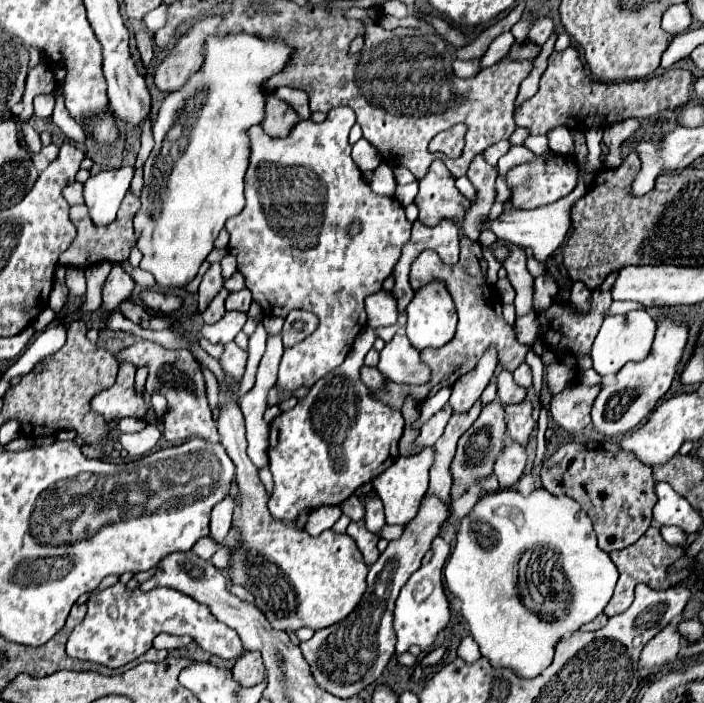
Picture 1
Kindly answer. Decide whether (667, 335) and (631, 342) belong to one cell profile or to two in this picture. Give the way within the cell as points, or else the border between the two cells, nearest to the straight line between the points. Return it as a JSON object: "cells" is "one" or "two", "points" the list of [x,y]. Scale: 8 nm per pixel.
{"cells":"two","points":[[606,380],[613,379],[626,363],[632,361],[640,362],[648,356],[651,346],[656,340],[655,319]]}

